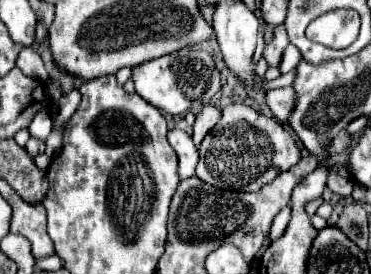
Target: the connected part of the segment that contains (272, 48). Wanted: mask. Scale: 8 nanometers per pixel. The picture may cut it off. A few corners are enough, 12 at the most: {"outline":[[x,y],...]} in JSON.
{"outline":[[285,26],[273,30],[271,42],[263,50],[269,66],[279,66],[289,44]]}

